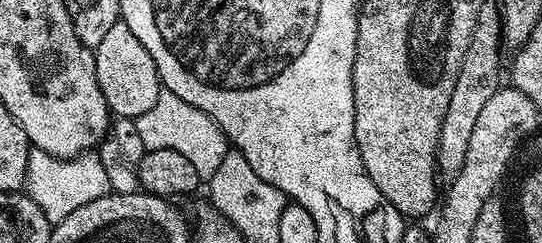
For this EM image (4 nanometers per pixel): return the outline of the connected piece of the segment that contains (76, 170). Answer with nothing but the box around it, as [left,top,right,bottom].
[26,149,111,224]

